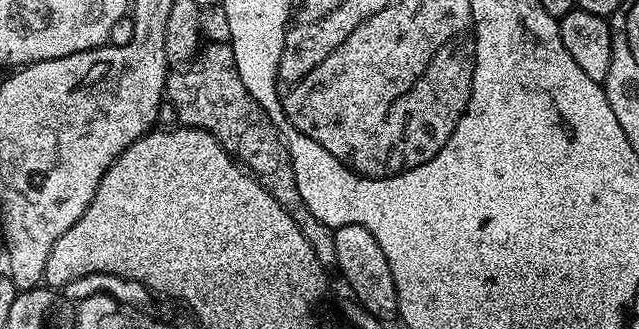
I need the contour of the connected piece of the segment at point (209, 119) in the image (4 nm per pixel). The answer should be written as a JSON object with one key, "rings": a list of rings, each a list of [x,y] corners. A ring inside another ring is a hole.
{"rings":[[[206,42],[188,63],[166,74],[165,94],[168,106],[170,103],[174,113],[181,118],[178,120],[187,127],[202,127],[219,140],[257,183],[263,185],[263,189],[267,189],[267,193],[271,193],[271,197],[275,197],[275,201],[289,211],[322,265],[326,269],[336,268],[334,228],[316,219],[299,197],[289,150],[285,148],[281,132],[271,117],[267,117],[259,101],[247,93],[247,85],[243,85],[243,77],[239,77],[239,69],[235,69],[233,48],[228,43]]]}

